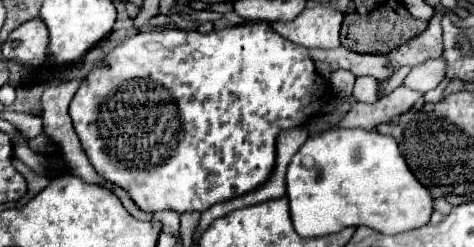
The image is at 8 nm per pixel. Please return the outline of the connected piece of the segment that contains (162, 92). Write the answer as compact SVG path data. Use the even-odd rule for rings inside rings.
M251 22L243 26L233 26L233 28L223 28L223 30L213 30L209 34L199 34L199 32L185 32L185 30L149 30L149 32L139 32L131 38L127 38L123 44L113 48L111 52L105 54L105 66L95 66L89 70L85 80L79 84L79 90L75 92L71 106L69 106L69 116L73 120L75 132L81 140L81 146L85 154L89 156L93 168L109 182L115 186L121 186L127 190L131 200L143 210L143 212L157 212L157 210L175 210L175 212L205 212L209 206L231 200L237 196L243 196L257 186L261 186L275 164L275 138L281 130L301 126L305 124L307 108L313 102L313 114L315 114L315 104L323 104L329 96L329 86L325 86L323 78L317 74L311 58L307 56L307 48L297 46L283 36L279 36L269 24L265 22Z

